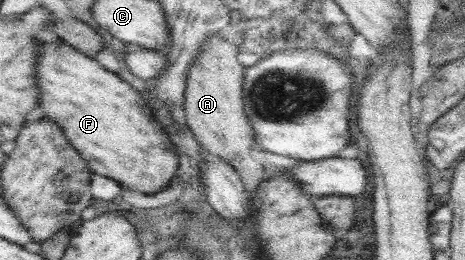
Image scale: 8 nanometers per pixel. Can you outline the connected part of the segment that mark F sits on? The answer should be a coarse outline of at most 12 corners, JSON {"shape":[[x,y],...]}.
{"shape":[[75,18],[38,45],[43,118],[92,173],[155,194],[179,174],[152,106]]}

